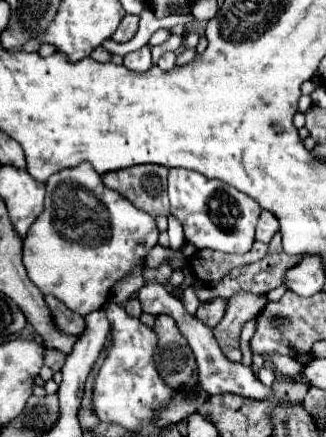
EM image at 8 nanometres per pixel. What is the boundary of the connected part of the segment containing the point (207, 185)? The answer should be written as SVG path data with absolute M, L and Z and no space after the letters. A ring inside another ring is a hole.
M172 167L168 173L170 213L182 223L186 241L196 249L216 249L222 253L246 253L254 243L254 227L260 205L246 193L226 185L220 179L208 179L198 171Z

